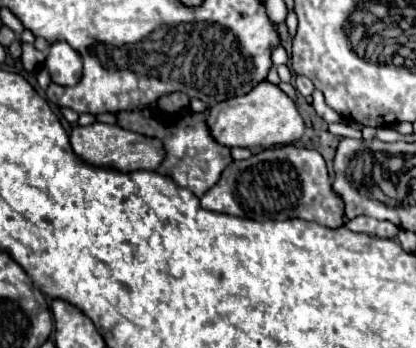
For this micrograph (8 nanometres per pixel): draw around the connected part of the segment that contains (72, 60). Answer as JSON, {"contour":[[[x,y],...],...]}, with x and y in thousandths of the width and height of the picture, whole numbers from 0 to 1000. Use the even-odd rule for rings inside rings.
{"contour":[[[151,118],[127,124],[118,135],[108,187],[118,198],[123,233],[137,244],[185,244],[185,233],[195,227],[195,198],[200,198],[195,164]]]}

